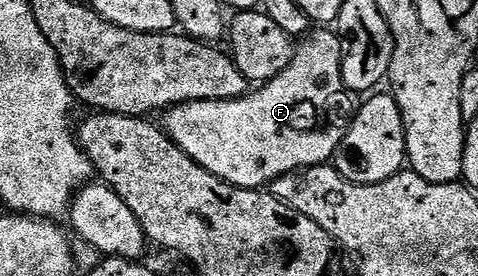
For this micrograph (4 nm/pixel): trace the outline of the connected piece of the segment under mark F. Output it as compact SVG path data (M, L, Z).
M316 31L297 47L290 66L286 66L278 78L257 87L251 94L237 100L196 100L189 105L176 105L167 113L168 135L194 163L201 164L210 174L239 188L263 189L279 176L312 168L315 164L328 164L335 157L336 148L350 123L349 113L324 112L324 107L339 92L345 91L342 78L345 45L335 31Z

